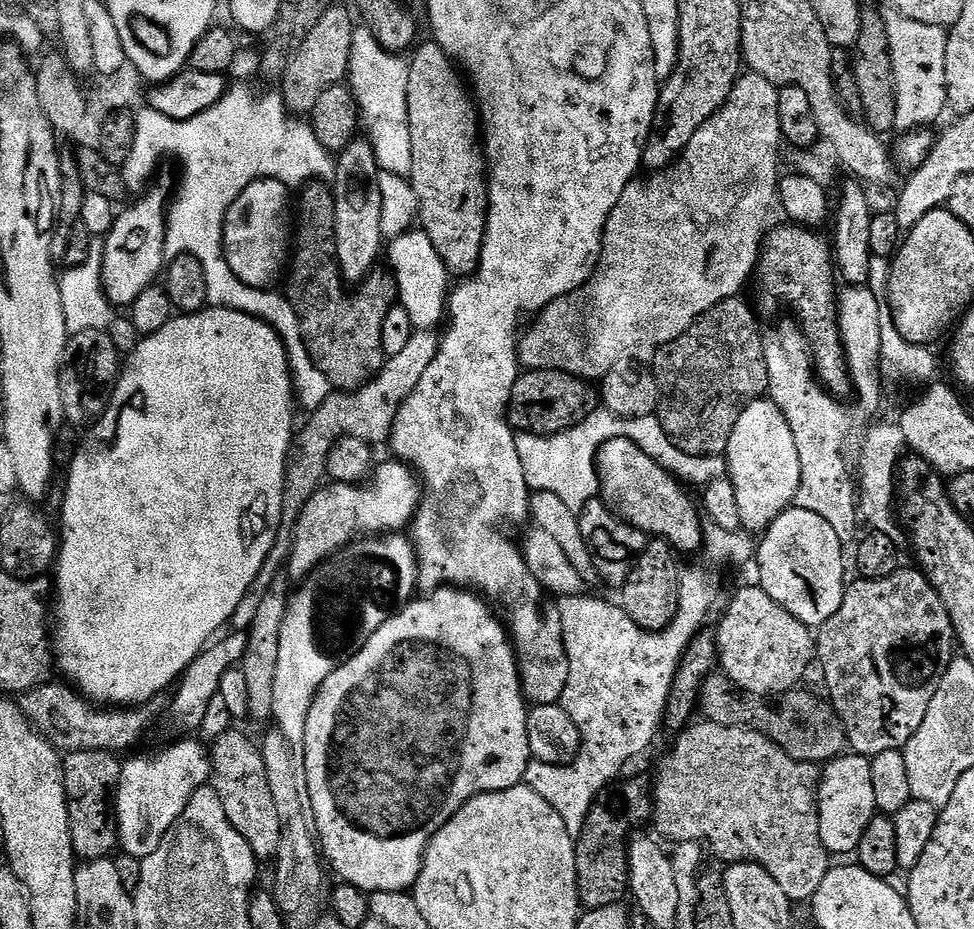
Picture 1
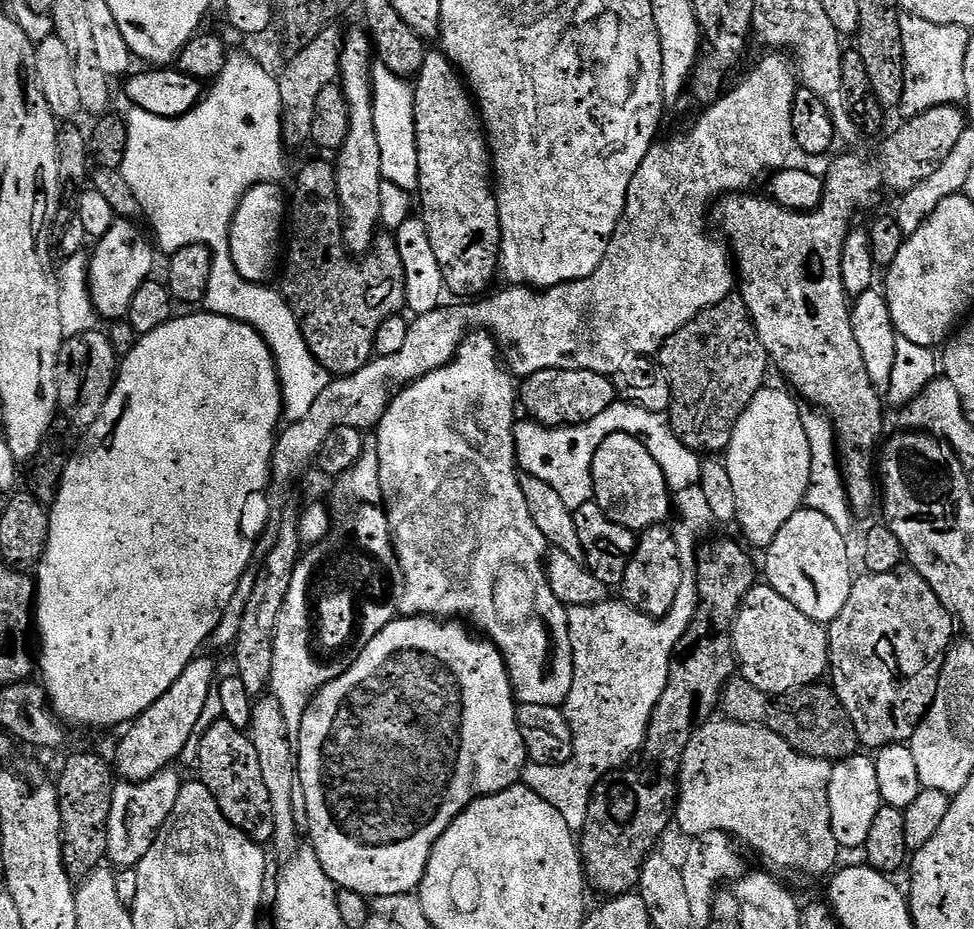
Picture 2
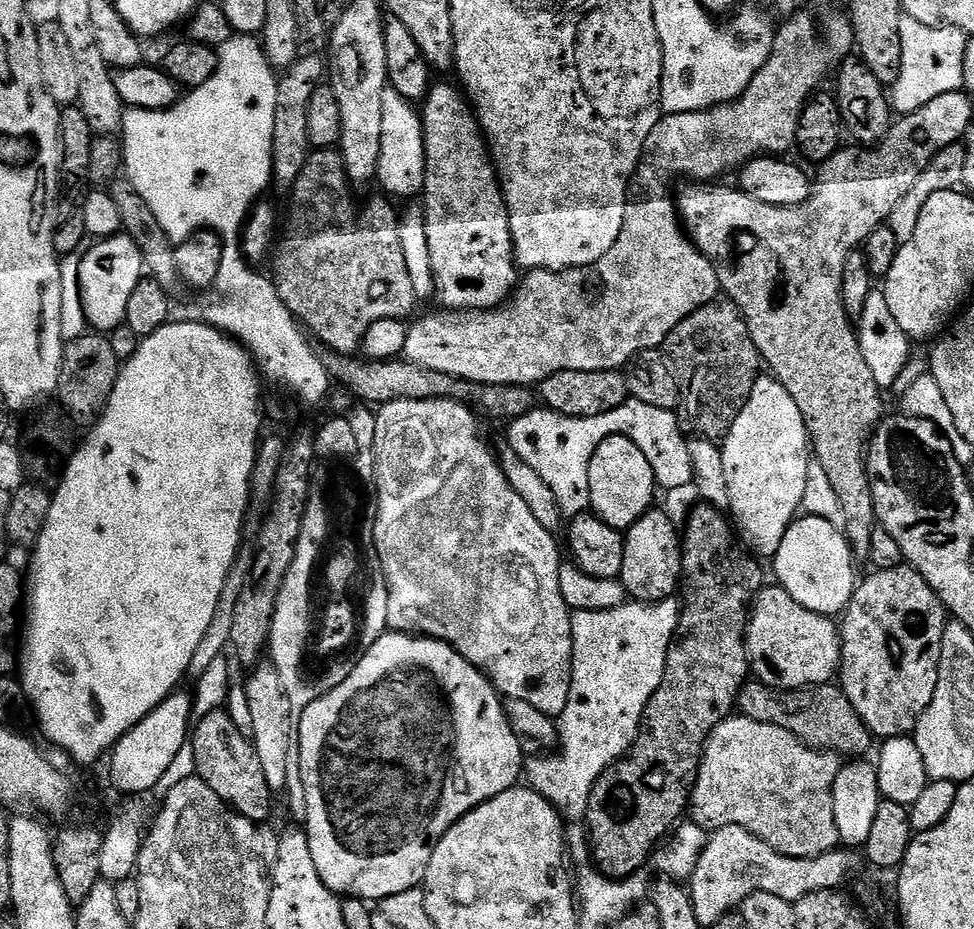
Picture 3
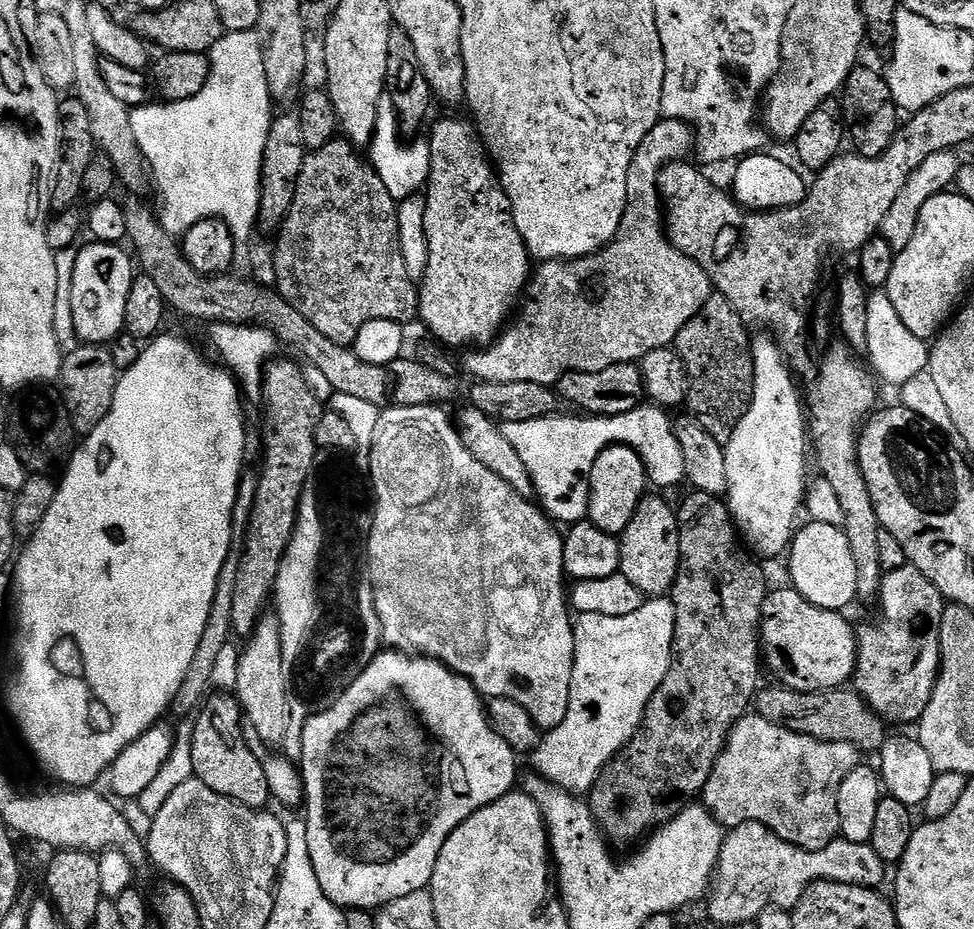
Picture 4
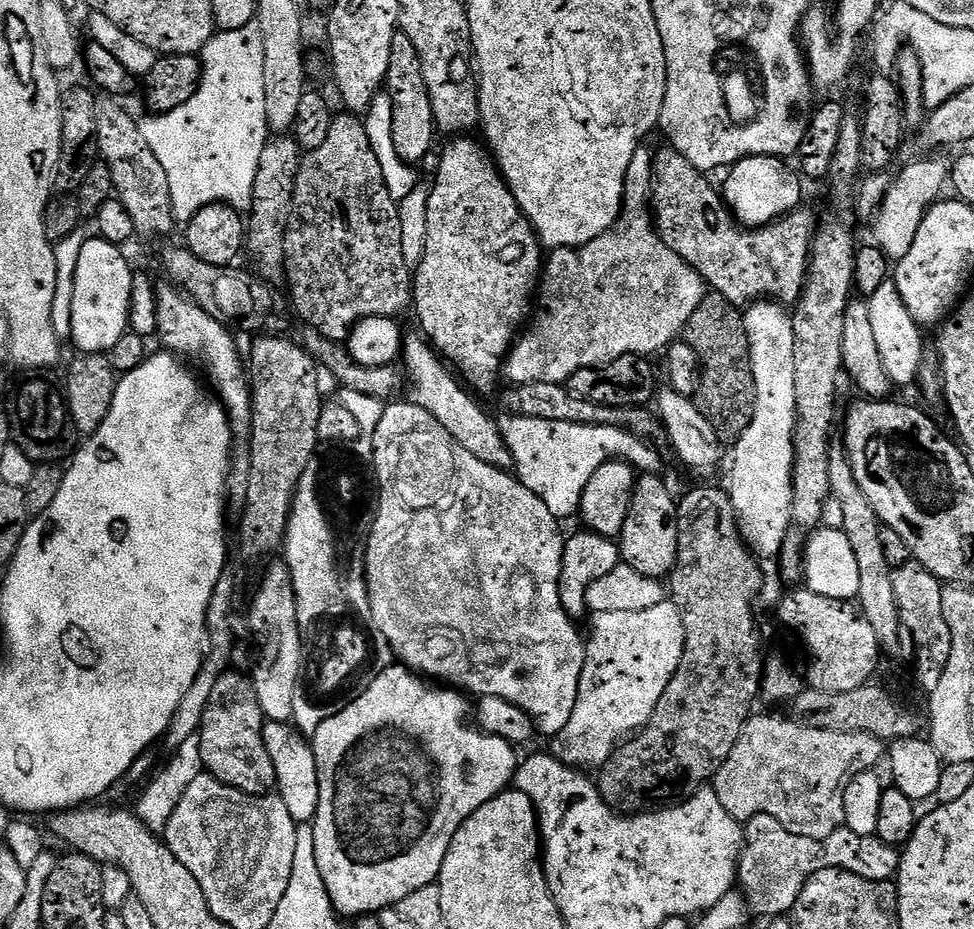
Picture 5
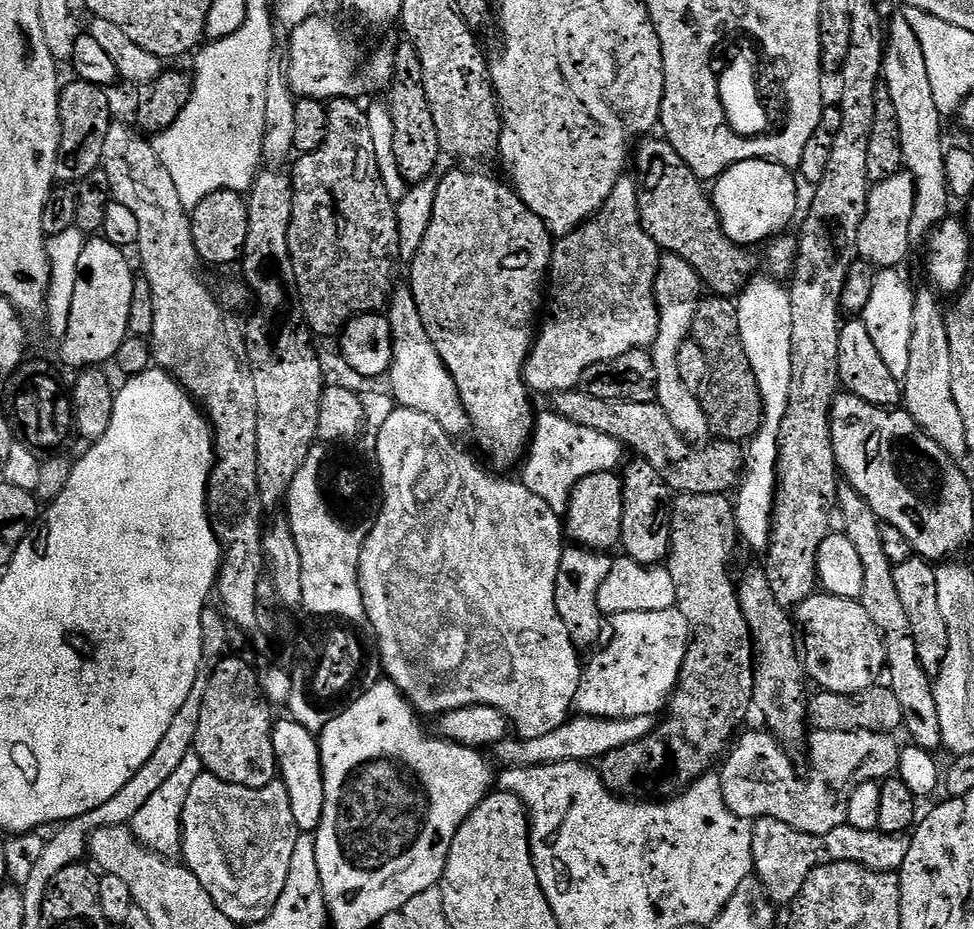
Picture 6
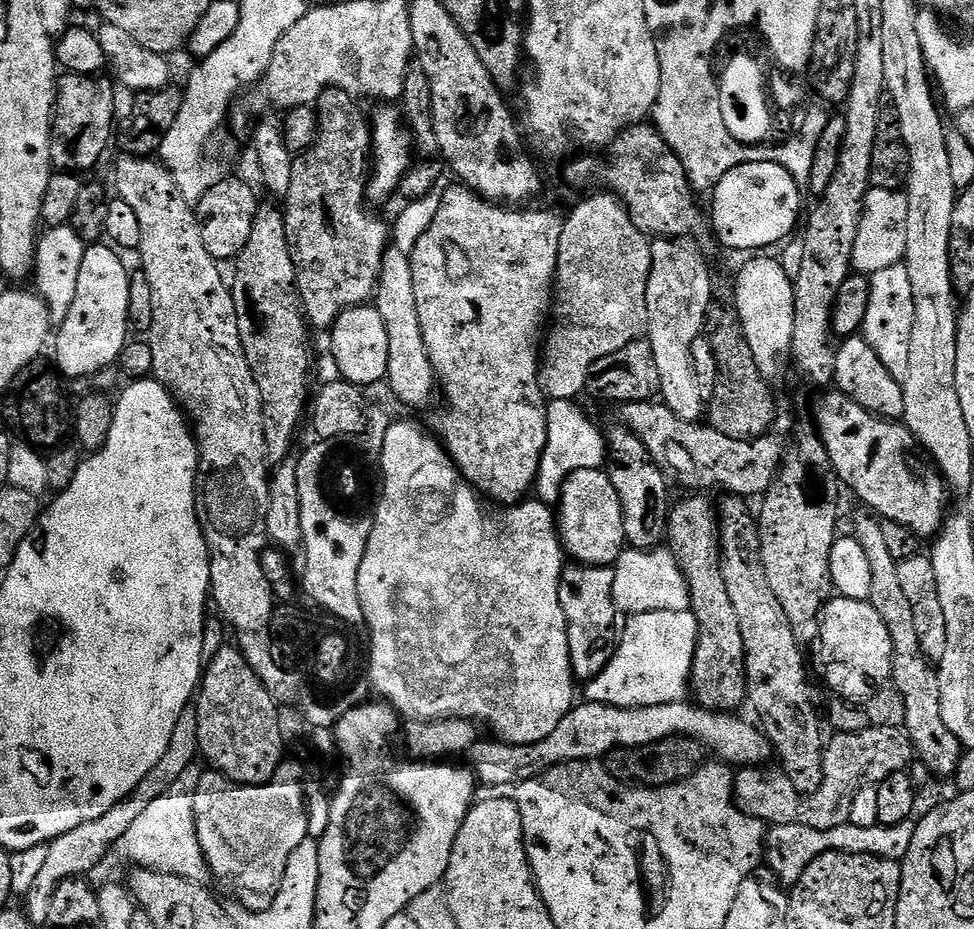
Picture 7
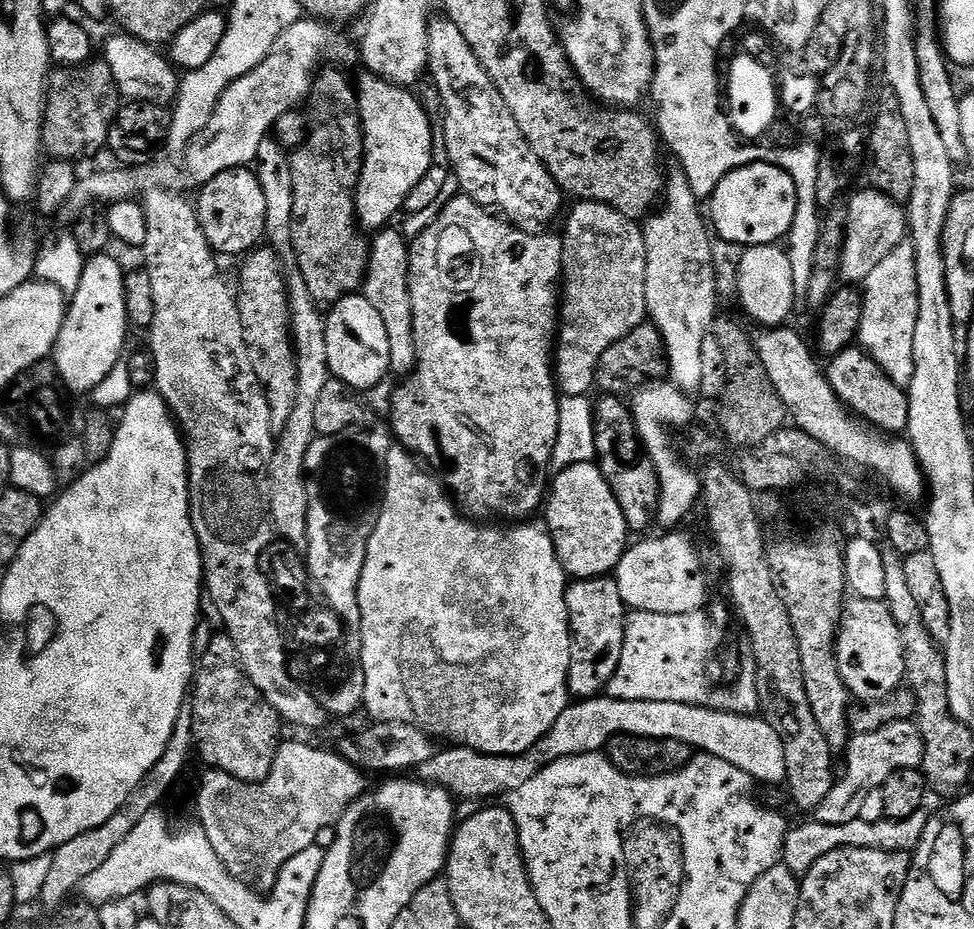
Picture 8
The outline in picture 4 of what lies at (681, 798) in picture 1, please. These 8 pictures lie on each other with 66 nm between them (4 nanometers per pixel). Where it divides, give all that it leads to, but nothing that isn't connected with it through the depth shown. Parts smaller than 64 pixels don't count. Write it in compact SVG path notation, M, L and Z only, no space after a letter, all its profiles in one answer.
M749 714L744 716L733 726L731 734L728 735L728 745L722 750L722 754L718 758L718 762L714 762L714 770L710 774L710 778L706 782L702 793L702 803L721 824L725 826L735 826L745 820L753 820L754 822L764 823L774 834L784 839L794 846L805 848L808 851L818 851L820 848L827 846L831 840L841 835L839 820L839 788L843 784L843 780L850 773L862 764L862 752L856 745L850 742L829 742L829 740L819 740L813 736L803 736L794 730L784 728L780 724L770 722L766 718Z

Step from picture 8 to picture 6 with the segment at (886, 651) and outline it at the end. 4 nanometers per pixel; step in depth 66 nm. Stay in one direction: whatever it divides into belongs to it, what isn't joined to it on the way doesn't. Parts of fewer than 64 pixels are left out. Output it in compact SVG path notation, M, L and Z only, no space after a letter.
M817 594L794 609L794 620L802 633L804 671L817 689L858 694L877 687L876 679L885 671L887 654L878 626L874 626L859 600Z

